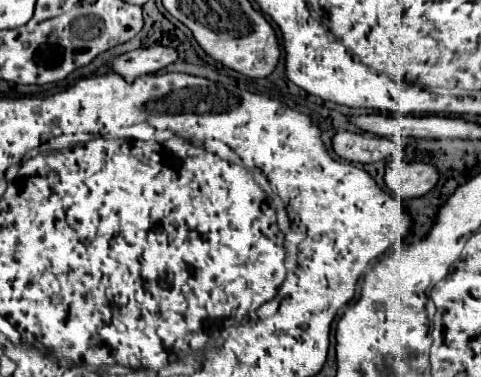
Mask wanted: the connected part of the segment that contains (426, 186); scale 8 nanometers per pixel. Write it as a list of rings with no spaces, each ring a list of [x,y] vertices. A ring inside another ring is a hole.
[[[390,159],[386,163],[384,183],[400,199],[426,195],[438,183],[438,179],[438,169],[432,163],[416,159]]]

